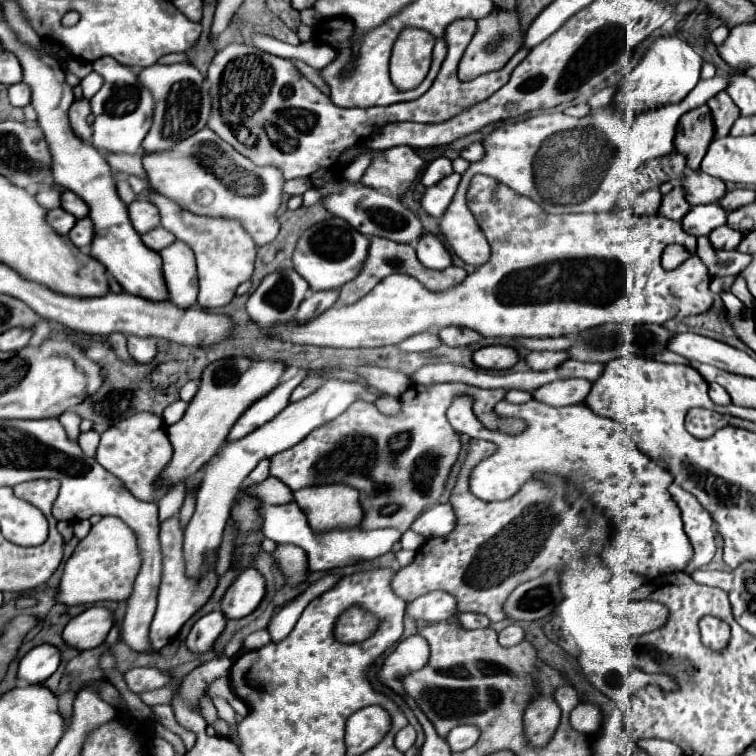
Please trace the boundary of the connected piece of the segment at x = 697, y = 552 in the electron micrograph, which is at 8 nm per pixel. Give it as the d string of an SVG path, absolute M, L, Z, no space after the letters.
M671 484L669 486L671 498L677 502L681 516L683 516L683 526L685 534L691 542L693 556L685 568L687 574L695 572L697 568L705 566L711 562L715 554L715 528L711 516L705 512L705 508L697 502L697 498L689 492L685 492L681 486Z

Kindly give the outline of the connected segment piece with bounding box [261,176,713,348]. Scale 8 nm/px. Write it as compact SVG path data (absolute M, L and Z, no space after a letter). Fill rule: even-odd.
M475 176L467 190L467 206L477 218L481 230L491 244L491 260L469 274L461 286L449 292L429 292L419 280L405 274L391 274L377 284L365 298L353 306L331 306L311 322L289 322L271 324L263 332L265 338L311 344L311 346L333 346L333 348L373 348L397 344L403 338L423 332L439 330L445 326L465 326L477 330L481 336L567 336L577 334L585 328L601 326L605 322L627 322L627 324L665 324L675 316L695 316L711 308L709 296L709 274L705 264L695 254L697 238L681 230L679 222L665 220L663 216L629 216L617 212L599 214L547 214L533 200L513 192L505 184L489 178ZM679 242L693 256L675 270L661 266L661 254L667 244Z

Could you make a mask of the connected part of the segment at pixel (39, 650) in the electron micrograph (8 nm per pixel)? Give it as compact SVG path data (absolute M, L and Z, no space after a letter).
M41 644L27 652L19 662L17 678L27 684L45 682L59 666L59 650L51 644Z

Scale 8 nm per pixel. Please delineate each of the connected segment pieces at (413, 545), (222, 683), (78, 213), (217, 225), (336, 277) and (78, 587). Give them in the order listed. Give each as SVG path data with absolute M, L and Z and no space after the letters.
M407 530L407 532L401 536L401 548L417 550L417 548L421 548L421 544L425 544L425 538L423 538L421 534L415 534L413 530Z
M217 678L217 680L215 680L211 686L209 686L207 696L209 696L209 698L211 698L211 696L219 696L224 698L226 701L237 697L236 694L233 694L233 690L231 690L229 678Z
M65 190L65 192L61 194L61 208L67 210L69 214L73 214L75 218L85 218L87 212L89 212L87 204L85 204L77 194L73 194L71 190Z
M155 194L145 196L149 198L161 212L161 226L175 234L181 242L189 244L197 258L197 270L199 270L199 304L201 306L225 306L233 300L235 290L241 282L249 280L253 274L253 262L257 246L253 244L251 236L243 232L241 224L237 220L221 220L221 218L207 218L207 216L195 216L187 210L183 210L177 202Z
M329 218L325 222L307 228L301 238L297 240L293 252L293 266L295 270L309 282L311 290L331 290L341 288L345 282L353 280L361 270L369 248L369 238L357 232L341 218Z
M103 516L79 542L73 556L65 564L65 572L61 578L61 586L57 592L57 602L63 604L85 604L99 600L121 602L129 598L133 590L133 576L137 576L137 568L141 566L141 558L137 552L137 540L129 526L115 516Z

